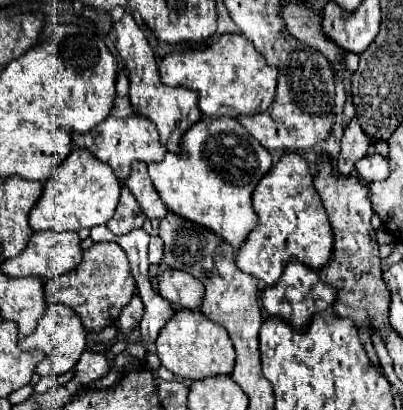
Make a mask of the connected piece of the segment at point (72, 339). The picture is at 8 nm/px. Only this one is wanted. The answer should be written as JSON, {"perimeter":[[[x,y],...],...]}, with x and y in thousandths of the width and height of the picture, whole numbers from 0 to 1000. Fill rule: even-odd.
{"perimeter":[[[119,744],[119,759],[94,783],[84,812],[55,827],[45,841],[50,851],[104,851],[114,861],[114,876],[94,890],[94,905],[104,915],[154,915],[174,905],[199,876],[213,846],[213,802],[199,773],[189,773],[189,763],[179,763],[179,754],[169,754],[164,744]]]}

